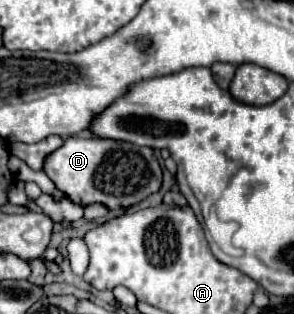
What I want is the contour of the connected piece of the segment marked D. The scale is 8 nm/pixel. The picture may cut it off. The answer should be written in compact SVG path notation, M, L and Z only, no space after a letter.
M68 138L44 160L44 172L78 206L104 204L110 210L134 206L162 184L162 170L152 148L106 138Z

